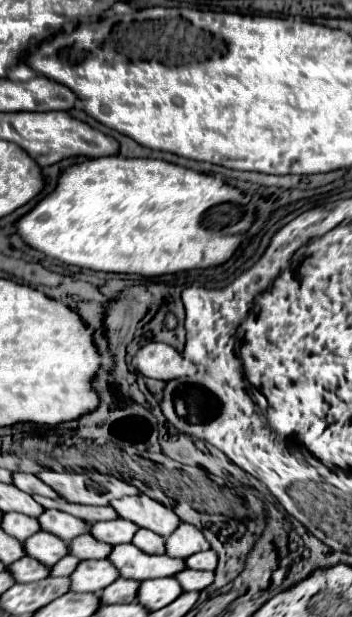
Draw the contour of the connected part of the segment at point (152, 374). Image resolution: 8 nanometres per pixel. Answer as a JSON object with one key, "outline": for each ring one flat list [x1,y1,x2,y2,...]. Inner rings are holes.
{"outline":[[148,342,140,346,134,362,142,376,158,380,176,378,182,374,194,374,194,370,198,370,192,362,186,362,180,352,162,342]]}

